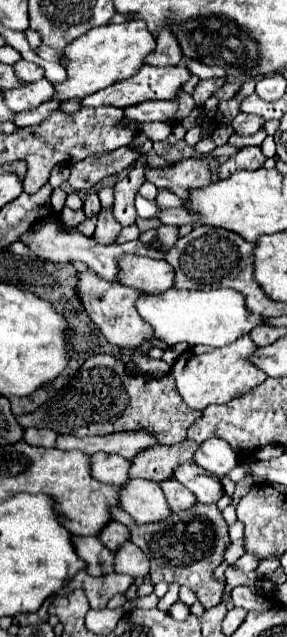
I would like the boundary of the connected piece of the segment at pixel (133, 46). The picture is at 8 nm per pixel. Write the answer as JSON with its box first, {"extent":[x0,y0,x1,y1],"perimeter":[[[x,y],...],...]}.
{"extent":[55,19,157,99],"perimeter":[[[135,19],[121,25],[103,25],[97,29],[91,29],[91,33],[81,35],[77,41],[69,43],[65,53],[65,67],[67,67],[67,81],[61,85],[55,85],[57,99],[81,99],[91,93],[97,93],[113,83],[125,81],[133,77],[143,65],[145,57],[155,51],[157,39],[147,29],[145,21]]]}

